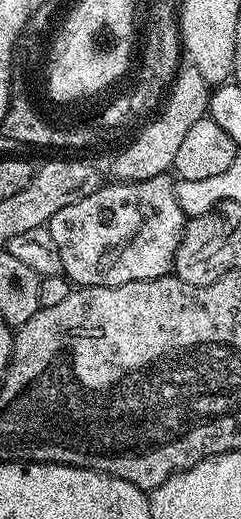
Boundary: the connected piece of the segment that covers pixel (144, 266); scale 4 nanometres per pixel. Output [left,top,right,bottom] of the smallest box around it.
[48,174,187,287]

